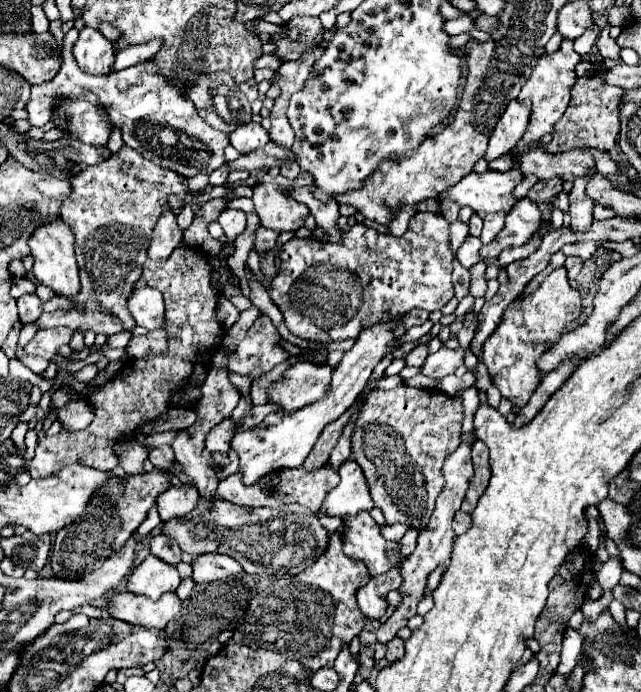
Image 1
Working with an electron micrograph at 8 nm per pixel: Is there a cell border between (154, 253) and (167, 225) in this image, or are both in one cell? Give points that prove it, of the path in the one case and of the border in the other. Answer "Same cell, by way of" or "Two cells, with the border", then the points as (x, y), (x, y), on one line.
Same cell, by way of (167, 240)

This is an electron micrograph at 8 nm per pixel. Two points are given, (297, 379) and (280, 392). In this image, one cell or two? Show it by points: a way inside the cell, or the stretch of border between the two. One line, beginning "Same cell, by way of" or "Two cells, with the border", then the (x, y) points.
Same cell, by way of (288, 388)

